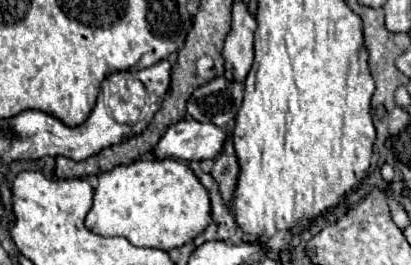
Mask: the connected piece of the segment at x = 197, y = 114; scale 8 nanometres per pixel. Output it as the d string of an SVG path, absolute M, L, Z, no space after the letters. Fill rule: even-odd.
M227 76L213 78L199 86L187 102L187 114L199 122L213 122L229 128L243 102L243 84Z

